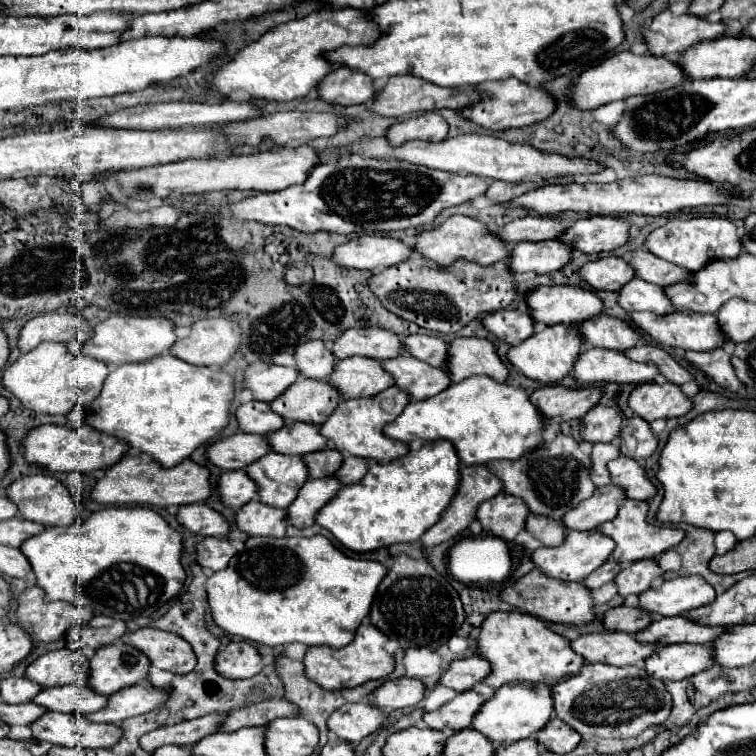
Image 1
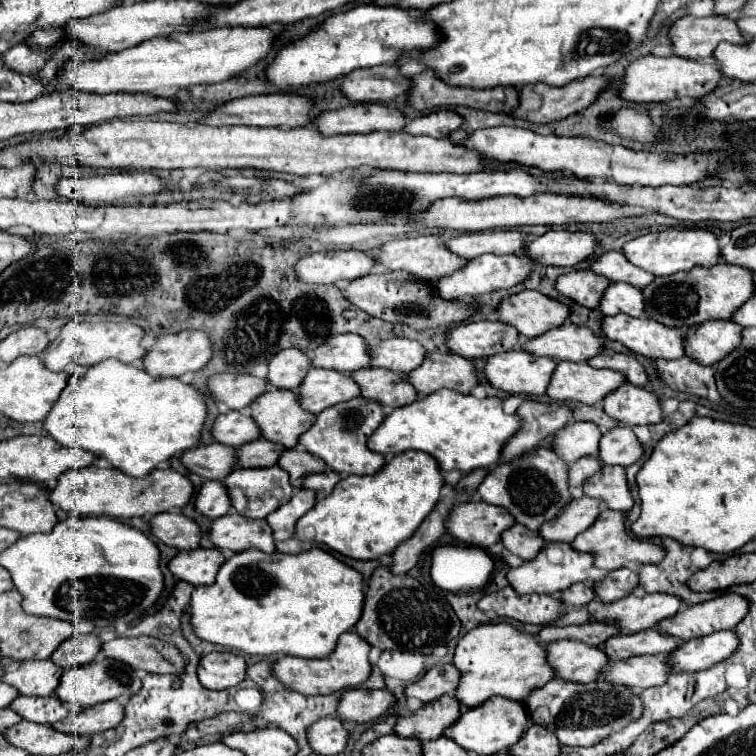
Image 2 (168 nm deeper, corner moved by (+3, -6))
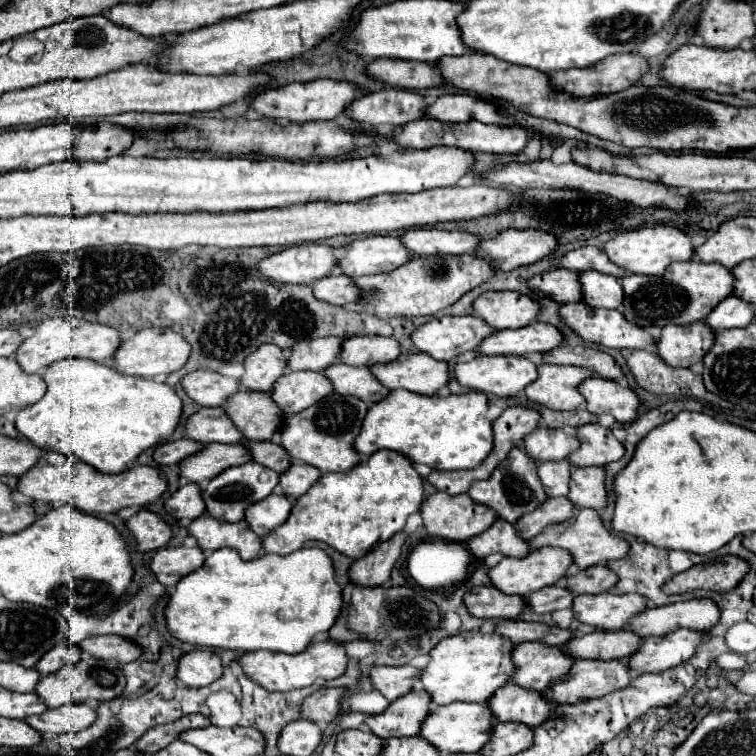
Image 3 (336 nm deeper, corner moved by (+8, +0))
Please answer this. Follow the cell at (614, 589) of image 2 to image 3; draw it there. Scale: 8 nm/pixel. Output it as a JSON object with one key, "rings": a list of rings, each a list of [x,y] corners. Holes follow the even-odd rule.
{"rings":[[[591,566],[585,570],[579,570],[577,574],[569,574],[565,576],[567,580],[567,588],[573,594],[601,594],[611,590],[617,584],[617,576],[613,574],[613,570],[609,570],[607,566]]]}

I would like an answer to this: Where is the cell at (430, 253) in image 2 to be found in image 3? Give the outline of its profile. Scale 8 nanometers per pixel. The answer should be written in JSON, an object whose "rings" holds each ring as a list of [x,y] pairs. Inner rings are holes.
{"rings":[[[367,236],[349,242],[337,262],[339,270],[349,278],[367,274],[383,274],[409,262],[405,246],[395,236]]]}

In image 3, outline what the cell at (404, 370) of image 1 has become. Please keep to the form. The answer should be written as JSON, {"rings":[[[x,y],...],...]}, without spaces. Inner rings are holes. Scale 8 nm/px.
{"rings":[[[335,362],[323,370],[323,376],[333,384],[333,392],[357,396],[365,404],[375,404],[389,394],[389,390],[381,386],[365,366],[347,366]]]}

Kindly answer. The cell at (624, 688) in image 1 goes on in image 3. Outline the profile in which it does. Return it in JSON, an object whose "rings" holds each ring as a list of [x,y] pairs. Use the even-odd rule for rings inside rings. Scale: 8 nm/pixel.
{"rings":[[[513,684],[497,688],[487,700],[487,706],[499,722],[521,722],[527,726],[539,726],[545,718],[553,718],[555,710],[555,706],[547,704],[539,692],[523,690]]]}

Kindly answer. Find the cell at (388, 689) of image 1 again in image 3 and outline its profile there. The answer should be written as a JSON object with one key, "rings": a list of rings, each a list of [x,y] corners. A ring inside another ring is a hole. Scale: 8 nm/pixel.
{"rings":[[[319,688],[311,696],[307,696],[301,704],[301,718],[311,720],[315,724],[331,722],[341,712],[343,688]]]}

